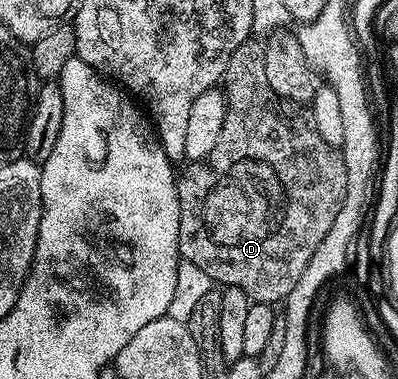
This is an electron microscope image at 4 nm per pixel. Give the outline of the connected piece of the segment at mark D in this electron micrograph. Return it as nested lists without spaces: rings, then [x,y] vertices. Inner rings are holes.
[[[250,36],[227,60],[223,79],[223,93],[227,116],[223,132],[207,159],[207,164],[197,164],[193,170],[180,171],[177,179],[179,196],[179,248],[178,255],[190,266],[203,268],[206,277],[222,287],[243,288],[253,302],[284,303],[303,268],[311,264],[311,256],[323,244],[335,216],[346,207],[347,168],[345,159],[334,147],[328,146],[312,128],[292,130],[277,115],[273,107],[275,95],[267,84],[265,52],[262,43]]]

